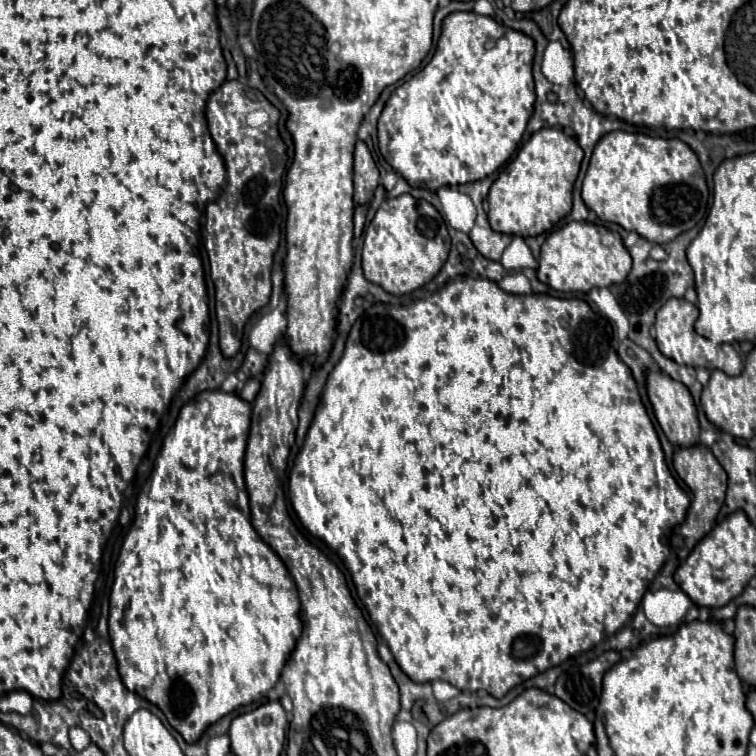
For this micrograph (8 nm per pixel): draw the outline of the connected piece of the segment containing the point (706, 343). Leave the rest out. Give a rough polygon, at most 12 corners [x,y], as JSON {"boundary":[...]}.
{"boundary":[[669,299],[655,319],[659,351],[687,367],[739,375],[731,345],[695,333],[699,311]]}

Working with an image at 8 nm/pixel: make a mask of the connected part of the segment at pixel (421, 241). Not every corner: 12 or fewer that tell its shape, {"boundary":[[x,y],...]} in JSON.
{"boundary":[[387,199],[365,229],[365,279],[423,287],[451,237],[431,203]]}

